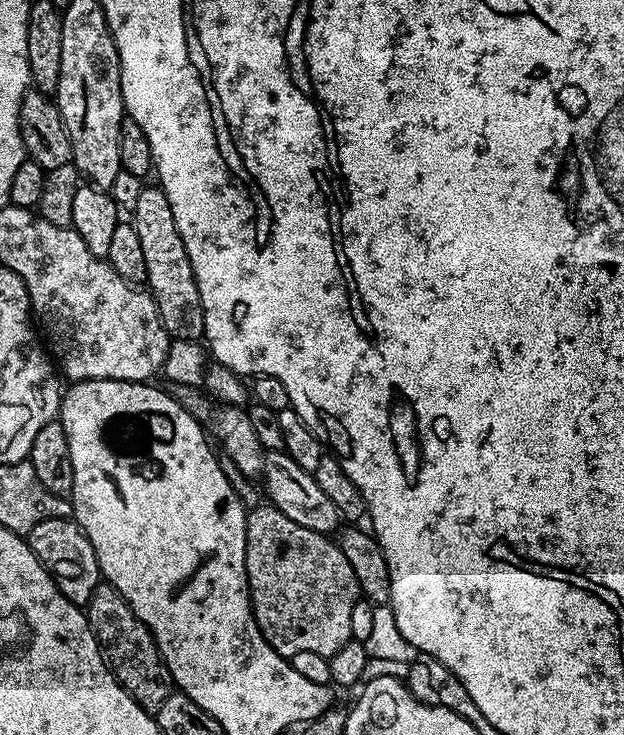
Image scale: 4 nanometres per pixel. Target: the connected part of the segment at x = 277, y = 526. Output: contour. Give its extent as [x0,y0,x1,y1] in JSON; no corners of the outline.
[242,503,362,658]

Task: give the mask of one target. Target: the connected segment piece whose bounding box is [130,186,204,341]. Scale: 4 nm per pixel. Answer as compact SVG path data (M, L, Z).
M159 186L144 188L136 196L136 205L132 208L130 223L138 230L138 239L142 242L142 255L146 258L147 291L152 293L160 321L172 340L199 341L204 334L204 311L202 298L186 254L178 226L174 226L174 214L166 194Z

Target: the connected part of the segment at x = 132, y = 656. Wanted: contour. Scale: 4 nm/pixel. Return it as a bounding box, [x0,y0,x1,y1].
[86,582,174,713]

